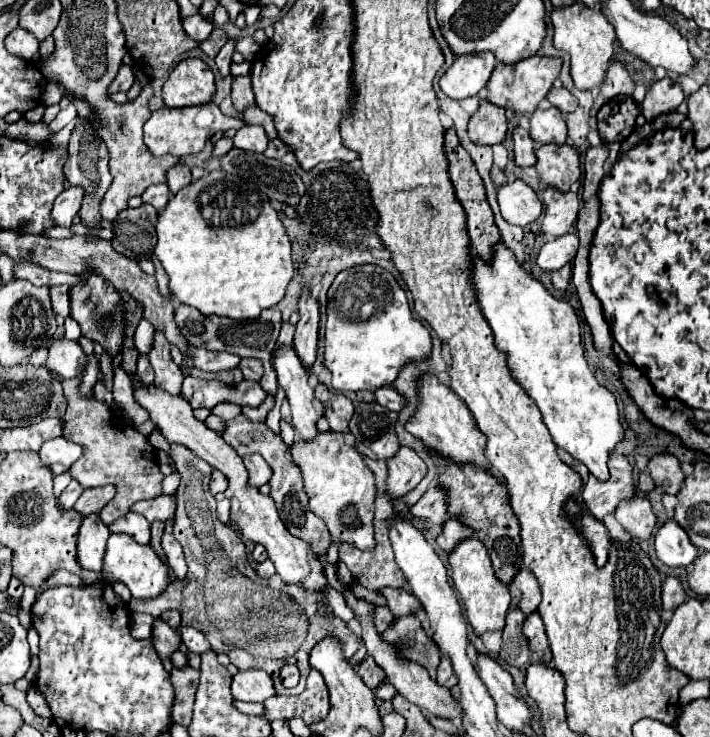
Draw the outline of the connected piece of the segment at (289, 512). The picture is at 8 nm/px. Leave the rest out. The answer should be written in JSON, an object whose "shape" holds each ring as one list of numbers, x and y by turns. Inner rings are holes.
{"shape":[[238,415,230,421,226,421,220,437,228,445,232,445,240,457,246,457,246,455,252,455,252,453,260,453,264,457,264,461,272,467,272,479,270,479,272,493,270,493,270,497,276,503,280,519,284,521,284,525,288,525,288,531,292,531,296,537,308,541,312,545,312,549,316,549,316,553,324,555,328,551,328,545,332,543,332,537,330,537,326,525,308,507,308,495,304,491,302,473,300,473,300,467,292,459,292,453,290,453,292,447,288,447,284,443,284,439,278,433,274,433,266,423,252,423,244,415]]}

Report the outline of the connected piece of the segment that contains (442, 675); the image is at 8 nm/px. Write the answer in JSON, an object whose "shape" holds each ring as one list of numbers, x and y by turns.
{"shape":[[446,655,442,657,440,667,438,667,438,683,444,685,444,687,448,687,448,689,452,689,458,683,458,677,456,677,456,673,452,669,452,661]]}

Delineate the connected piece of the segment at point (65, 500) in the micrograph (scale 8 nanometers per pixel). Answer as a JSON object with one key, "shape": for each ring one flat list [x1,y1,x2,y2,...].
{"shape":[[74,479,70,481,70,485,62,491,62,495,60,495,60,505,64,507,64,509,70,509,70,507,74,507,74,503,76,503,76,499,80,497,80,493,82,493,84,489,82,489,82,485,78,485]]}

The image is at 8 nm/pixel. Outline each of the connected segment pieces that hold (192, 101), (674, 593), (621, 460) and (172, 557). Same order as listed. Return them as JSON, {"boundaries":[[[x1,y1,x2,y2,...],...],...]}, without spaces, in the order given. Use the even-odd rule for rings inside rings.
{"boundaries":[[[202,59,180,61,168,81,164,83,164,105,166,107,188,107,210,103,216,95,216,83,212,69]],[[666,577,666,581,662,583,662,605,664,605,664,609,672,611,684,601,686,601,686,593,684,593,680,579,678,577]],[[614,451,608,461,608,469,610,469,608,481,600,483,590,475,588,483,580,493,582,503,596,519,604,519,606,515,612,515,622,501,628,501,634,497,632,467,626,461,626,457]],[[164,531,162,535,162,547,164,547,164,553,166,553,166,559,168,559,168,565,172,567,172,571,176,573,176,577,184,577,186,575,186,561,184,561,184,553,182,553,182,547,180,543]]]}

